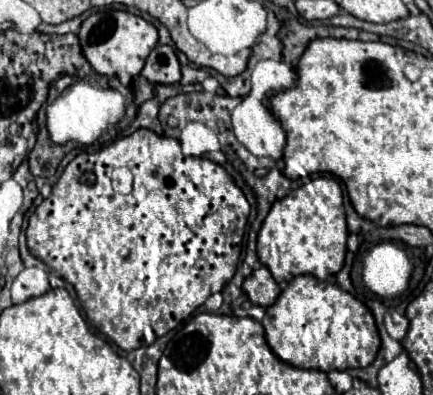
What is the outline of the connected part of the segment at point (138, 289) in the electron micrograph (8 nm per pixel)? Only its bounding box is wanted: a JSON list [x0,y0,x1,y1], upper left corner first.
[26,128,250,352]

